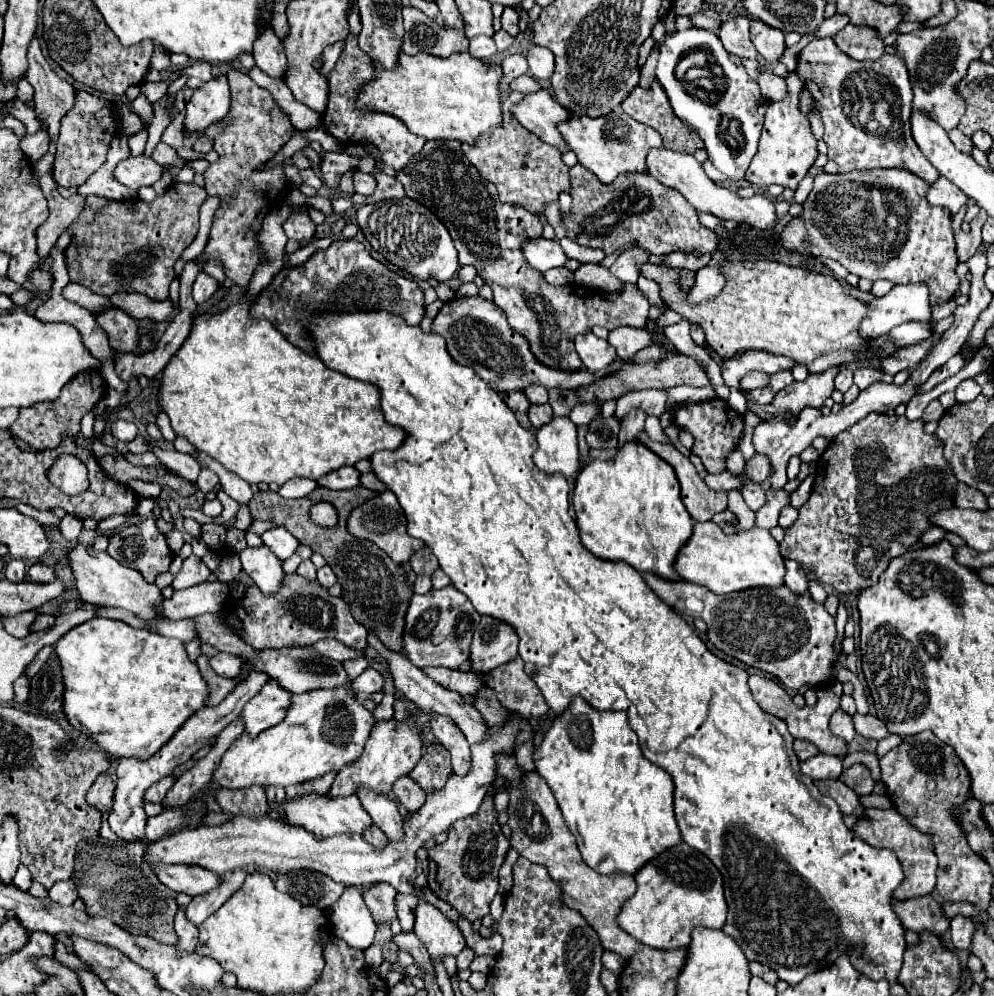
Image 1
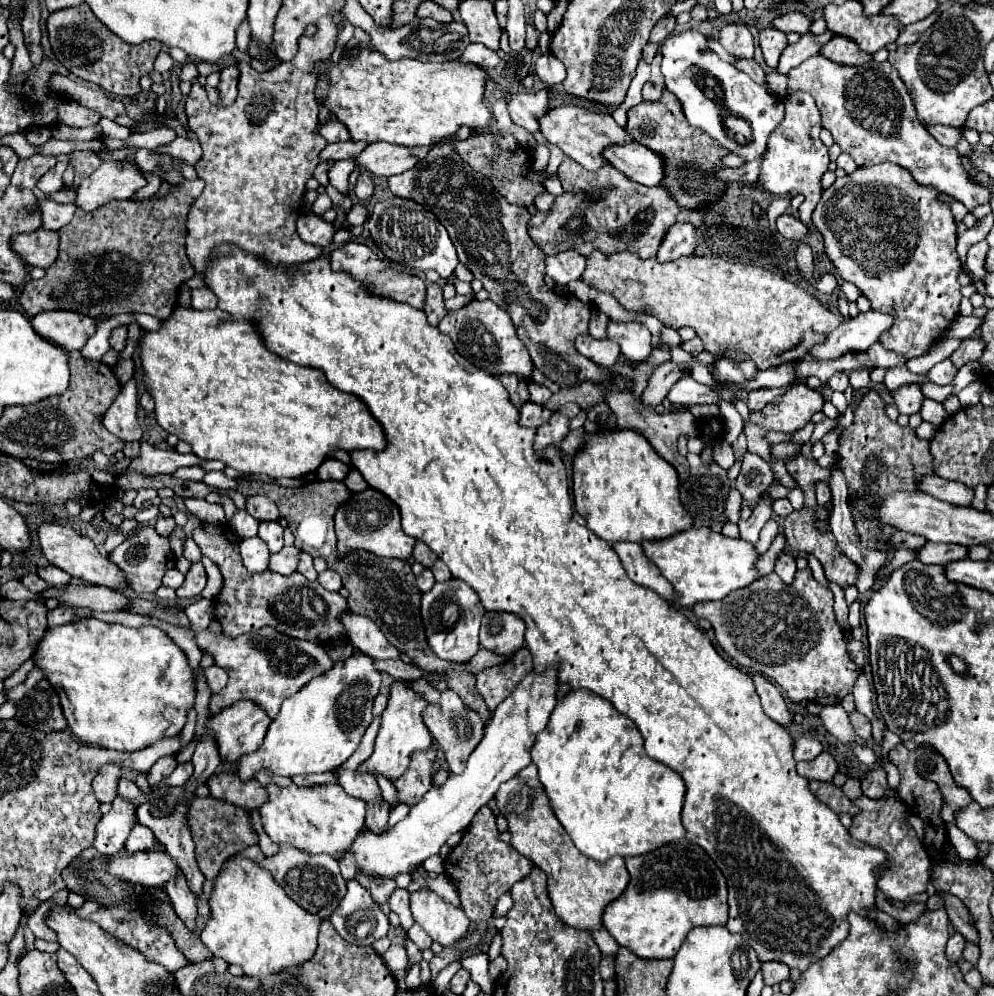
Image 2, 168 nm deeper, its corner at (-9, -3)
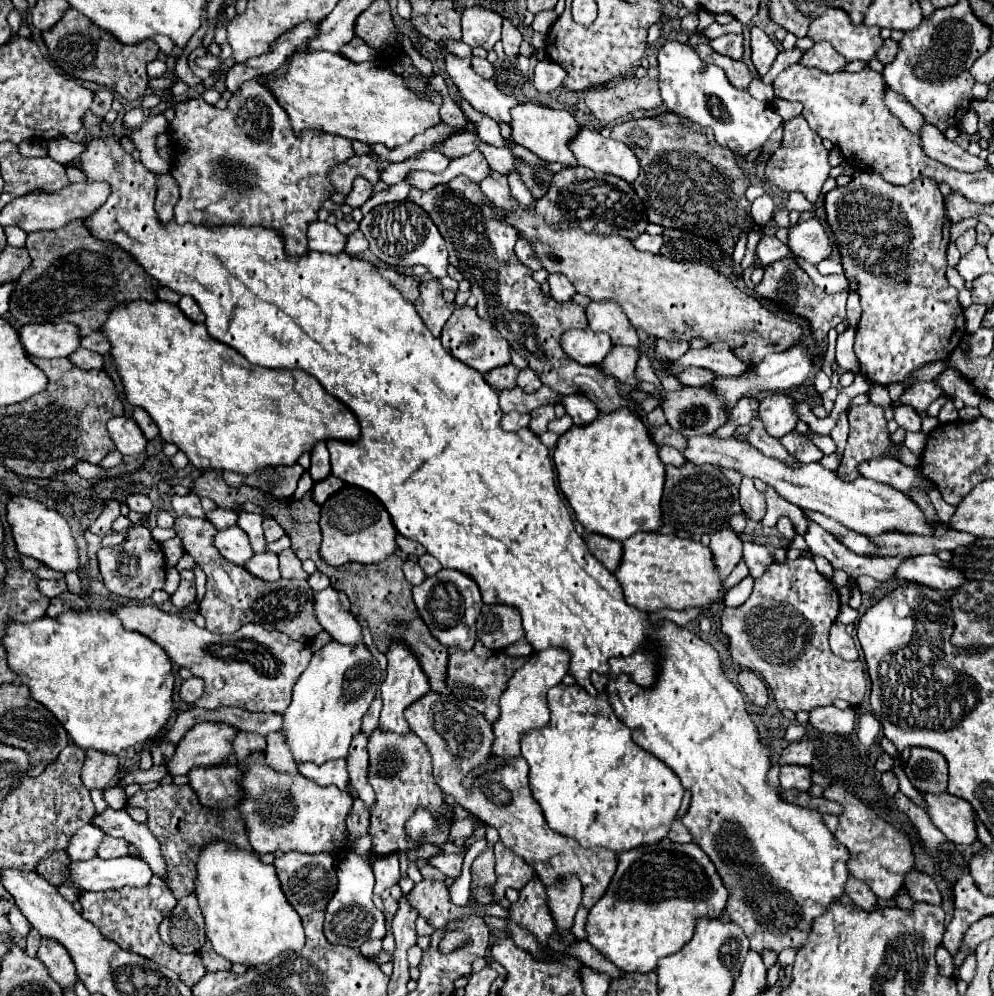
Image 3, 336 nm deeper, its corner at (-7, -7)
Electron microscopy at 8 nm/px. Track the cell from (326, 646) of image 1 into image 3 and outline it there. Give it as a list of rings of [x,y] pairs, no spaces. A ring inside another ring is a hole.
[[[520,638],[516,644],[508,646],[508,648],[504,650],[504,654],[508,654],[508,656],[530,656],[530,654],[532,654],[532,648],[530,648],[530,644],[526,642],[526,638]]]

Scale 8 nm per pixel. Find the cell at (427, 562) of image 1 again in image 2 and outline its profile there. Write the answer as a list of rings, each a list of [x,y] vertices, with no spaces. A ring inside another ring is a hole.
[[[416,542],[412,556],[414,556],[416,562],[424,564],[426,568],[430,568],[430,564],[434,564],[434,558],[438,558],[438,556],[436,556],[436,554],[434,554],[434,552],[424,544],[424,542]]]

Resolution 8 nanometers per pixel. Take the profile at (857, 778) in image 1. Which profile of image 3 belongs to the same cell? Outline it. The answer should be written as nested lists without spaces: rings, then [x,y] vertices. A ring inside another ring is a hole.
[[[884,772],[884,774],[882,774],[882,788],[884,788],[884,792],[886,792],[888,796],[894,796],[894,794],[896,794],[896,790],[898,790],[898,780],[896,780],[896,776],[894,776],[892,772]]]

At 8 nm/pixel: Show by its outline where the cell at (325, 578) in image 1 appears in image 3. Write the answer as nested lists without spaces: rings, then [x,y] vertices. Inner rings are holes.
[[[316,570],[316,572],[308,578],[308,584],[310,584],[316,592],[320,592],[320,590],[324,590],[324,588],[330,586],[330,578],[328,578],[326,574],[322,574],[322,572]]]

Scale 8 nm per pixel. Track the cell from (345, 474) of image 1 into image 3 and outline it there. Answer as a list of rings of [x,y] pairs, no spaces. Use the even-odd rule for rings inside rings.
[[[316,444],[312,450],[312,466],[310,466],[310,474],[314,478],[314,482],[320,482],[324,478],[328,478],[332,474],[332,466],[330,466],[330,454],[326,444]]]

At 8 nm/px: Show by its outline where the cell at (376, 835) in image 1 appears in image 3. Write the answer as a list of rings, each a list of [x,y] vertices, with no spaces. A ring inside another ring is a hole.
[[[360,732],[350,746],[350,756],[348,756],[348,774],[350,774],[350,784],[358,792],[358,798],[366,804],[370,810],[372,804],[376,802],[372,786],[368,784],[368,750],[366,750],[368,738]]]

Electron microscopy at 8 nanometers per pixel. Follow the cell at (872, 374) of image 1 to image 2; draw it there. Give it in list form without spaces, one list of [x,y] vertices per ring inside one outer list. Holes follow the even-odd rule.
[[[854,370],[854,372],[850,372],[850,384],[852,384],[852,388],[866,386],[868,382],[870,382],[870,372],[868,370]]]

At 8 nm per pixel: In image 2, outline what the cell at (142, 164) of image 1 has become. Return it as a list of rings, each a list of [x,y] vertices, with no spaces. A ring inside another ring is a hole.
[[[104,160],[100,168],[80,182],[74,204],[84,212],[92,212],[110,200],[130,198],[144,182],[136,164]]]

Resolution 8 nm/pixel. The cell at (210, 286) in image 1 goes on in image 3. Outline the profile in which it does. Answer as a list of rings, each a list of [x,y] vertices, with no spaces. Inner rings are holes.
[[[182,296],[178,302],[178,308],[194,322],[204,322],[204,312],[200,312],[200,306],[196,304],[196,300],[192,300],[192,296]]]

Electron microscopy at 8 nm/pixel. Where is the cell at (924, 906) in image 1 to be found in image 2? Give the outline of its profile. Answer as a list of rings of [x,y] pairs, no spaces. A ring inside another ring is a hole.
[[[876,890],[876,908],[880,908],[882,912],[890,914],[896,922],[900,924],[910,924],[914,922],[924,910],[926,906],[922,902],[912,902],[912,904],[904,904],[898,900],[890,900],[884,892]]]

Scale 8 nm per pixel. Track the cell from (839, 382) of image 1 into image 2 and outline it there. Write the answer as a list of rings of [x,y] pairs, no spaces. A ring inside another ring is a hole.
[[[836,372],[834,376],[830,376],[828,386],[830,386],[832,390],[840,390],[840,392],[844,392],[846,386],[848,386],[848,374],[846,374],[846,372]]]

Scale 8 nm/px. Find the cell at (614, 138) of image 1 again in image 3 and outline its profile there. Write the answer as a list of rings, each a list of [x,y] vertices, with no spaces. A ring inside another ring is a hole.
[[[518,104],[512,108],[512,140],[520,146],[528,148],[536,156],[548,162],[560,162],[564,166],[578,166],[576,156],[572,156],[572,150],[568,148],[568,140],[580,132],[580,124],[568,110],[552,110],[538,104]]]

